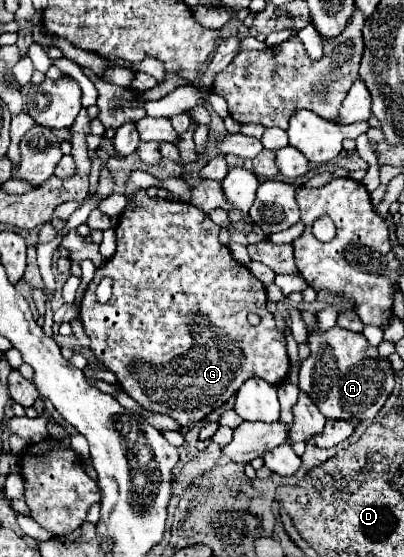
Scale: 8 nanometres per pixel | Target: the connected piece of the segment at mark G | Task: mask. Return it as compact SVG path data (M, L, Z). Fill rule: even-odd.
M139 189L121 213L115 233L117 251L95 271L83 295L79 319L91 339L91 351L117 375L119 385L131 399L153 413L169 415L181 427L193 427L237 393L249 377L263 377L273 385L287 377L289 357L285 337L277 331L273 315L265 309L265 287L219 243L219 227L207 213L191 203L149 197L145 189ZM105 275L113 277L113 295L107 303L99 303L95 289ZM249 313L257 313L261 323L251 325L247 321Z

